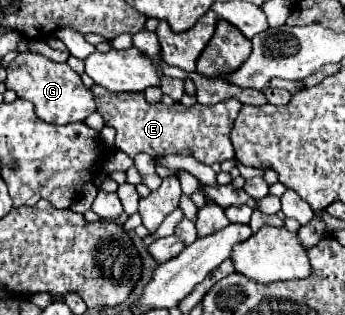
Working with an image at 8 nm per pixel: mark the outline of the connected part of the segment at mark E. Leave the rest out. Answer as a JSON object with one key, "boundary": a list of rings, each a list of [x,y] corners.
{"boundary":[[[98,85],[92,87],[92,93],[96,99],[96,111],[104,117],[106,125],[116,129],[116,149],[128,153],[130,157],[148,153],[158,159],[170,153],[190,151],[190,155],[204,165],[222,163],[234,157],[230,131],[242,107],[236,99],[226,99],[210,107],[198,103],[186,107],[180,101],[168,107],[162,101],[148,103],[144,93],[110,93]]]}

